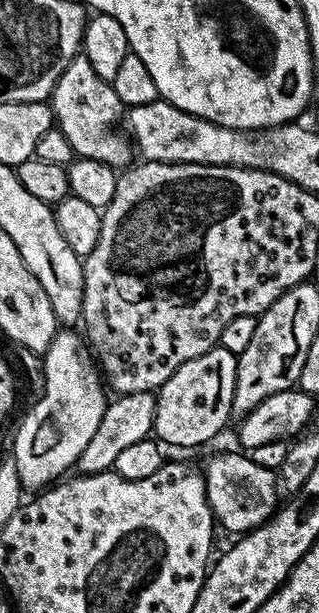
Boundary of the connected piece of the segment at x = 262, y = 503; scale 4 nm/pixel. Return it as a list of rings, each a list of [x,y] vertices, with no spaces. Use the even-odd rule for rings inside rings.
[[[245,453],[214,454],[204,465],[206,503],[214,513],[215,523],[233,536],[243,536],[264,525],[279,509],[280,478],[263,466],[255,466]]]

